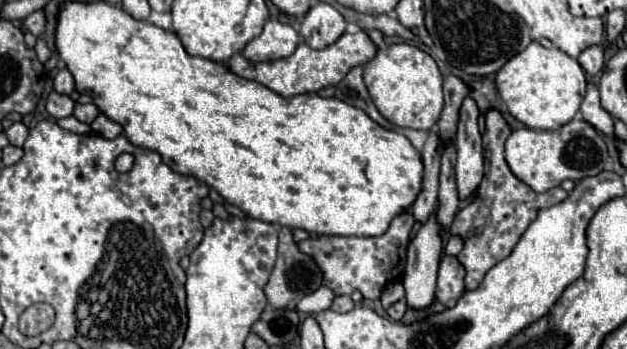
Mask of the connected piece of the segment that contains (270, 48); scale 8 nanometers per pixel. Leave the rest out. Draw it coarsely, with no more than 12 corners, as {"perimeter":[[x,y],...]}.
{"perimeter":[[265,22],[245,46],[251,62],[291,56],[299,36],[289,24]]}

